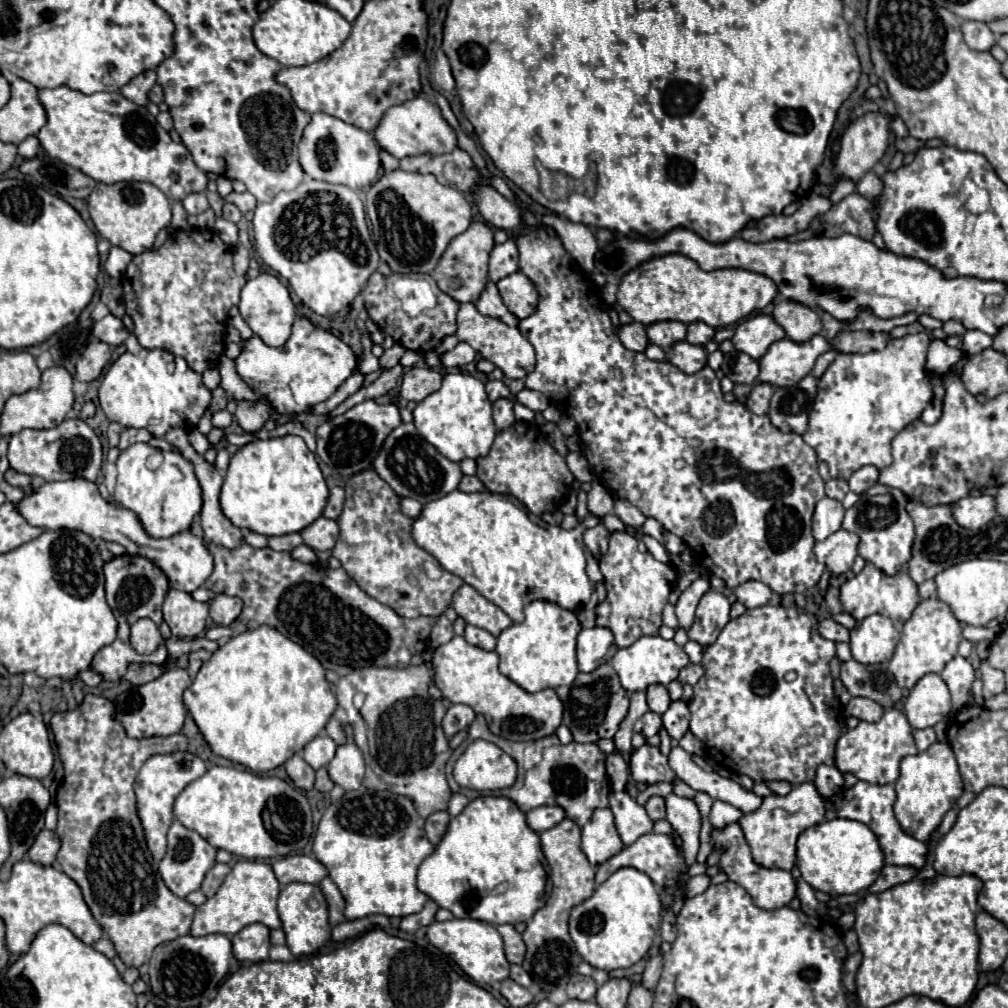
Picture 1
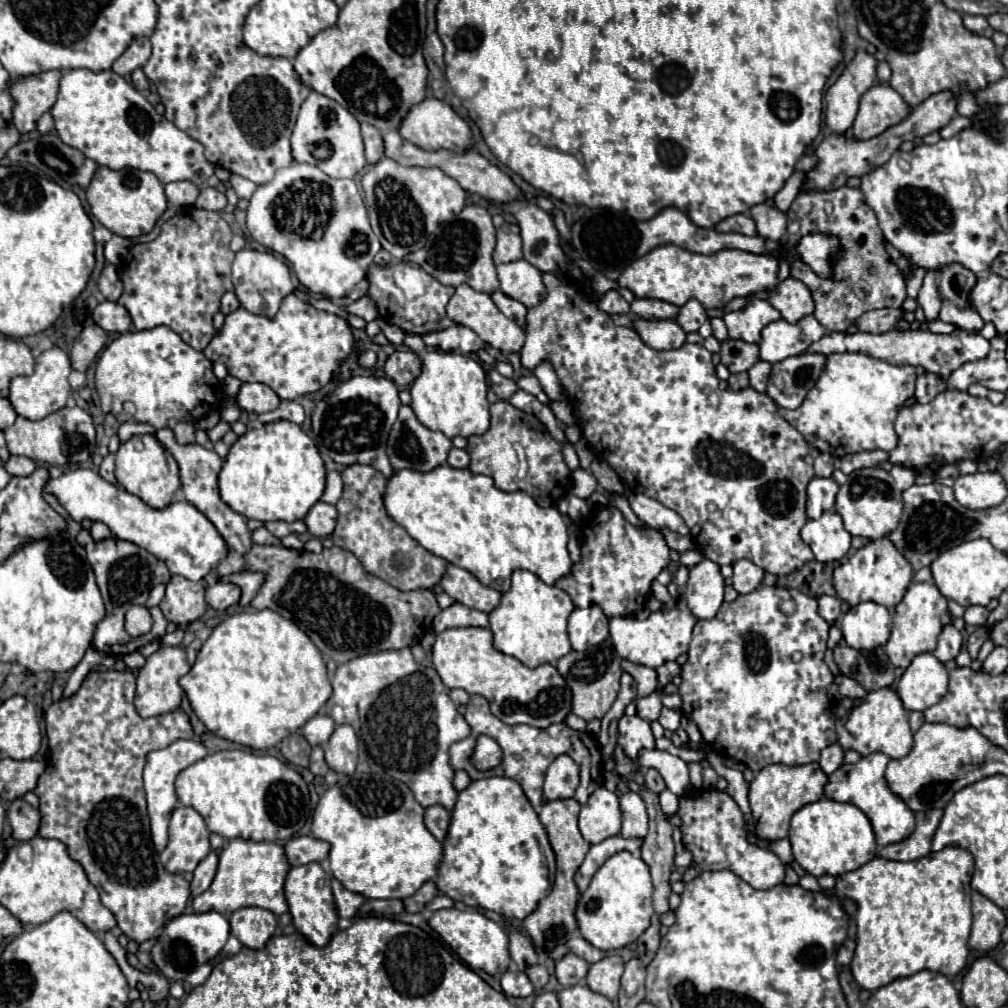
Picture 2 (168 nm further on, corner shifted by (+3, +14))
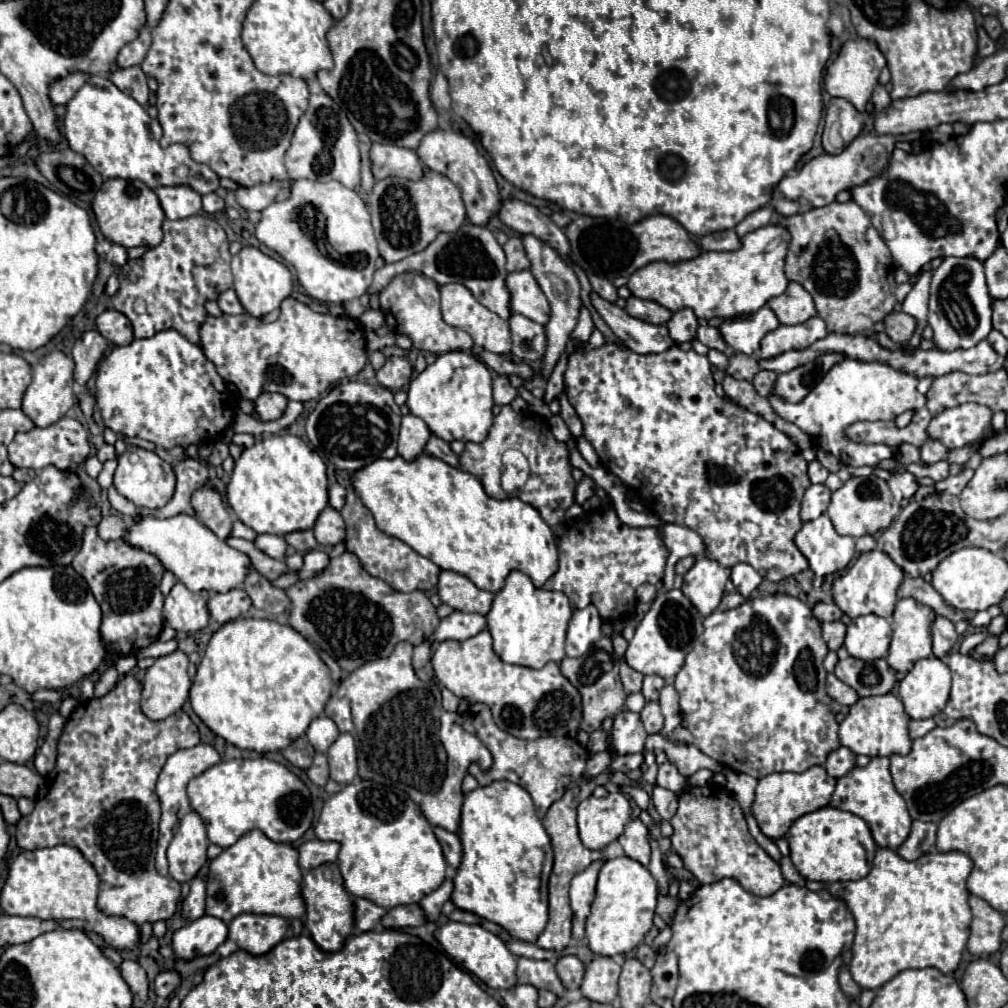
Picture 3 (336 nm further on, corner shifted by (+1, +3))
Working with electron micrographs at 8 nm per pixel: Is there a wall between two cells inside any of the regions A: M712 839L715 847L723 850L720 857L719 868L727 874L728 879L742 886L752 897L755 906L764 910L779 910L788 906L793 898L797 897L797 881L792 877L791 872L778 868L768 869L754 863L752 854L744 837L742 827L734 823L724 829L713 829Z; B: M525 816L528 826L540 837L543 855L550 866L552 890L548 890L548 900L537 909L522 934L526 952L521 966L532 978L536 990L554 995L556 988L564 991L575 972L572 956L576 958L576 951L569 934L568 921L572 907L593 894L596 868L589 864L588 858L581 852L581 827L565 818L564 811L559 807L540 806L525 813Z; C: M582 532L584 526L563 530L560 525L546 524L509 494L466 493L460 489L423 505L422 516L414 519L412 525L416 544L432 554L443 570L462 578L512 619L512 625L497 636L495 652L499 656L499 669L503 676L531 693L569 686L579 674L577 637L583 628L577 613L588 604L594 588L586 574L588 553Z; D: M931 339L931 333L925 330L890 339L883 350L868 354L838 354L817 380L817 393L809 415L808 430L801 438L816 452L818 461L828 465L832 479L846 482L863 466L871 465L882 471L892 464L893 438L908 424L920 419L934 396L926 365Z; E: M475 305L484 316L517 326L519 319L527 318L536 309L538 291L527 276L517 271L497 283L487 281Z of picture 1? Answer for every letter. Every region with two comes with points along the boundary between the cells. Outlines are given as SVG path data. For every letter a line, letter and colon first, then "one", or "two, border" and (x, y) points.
A: one
B: two, border (564, 816), (559, 822), (538, 834)
C: two, border (576, 613), (551, 601), (535, 599), (523, 609), (523, 619), (513, 623)
D: one
E: two, border (497, 283), (496, 287), (501, 301), (519, 318)

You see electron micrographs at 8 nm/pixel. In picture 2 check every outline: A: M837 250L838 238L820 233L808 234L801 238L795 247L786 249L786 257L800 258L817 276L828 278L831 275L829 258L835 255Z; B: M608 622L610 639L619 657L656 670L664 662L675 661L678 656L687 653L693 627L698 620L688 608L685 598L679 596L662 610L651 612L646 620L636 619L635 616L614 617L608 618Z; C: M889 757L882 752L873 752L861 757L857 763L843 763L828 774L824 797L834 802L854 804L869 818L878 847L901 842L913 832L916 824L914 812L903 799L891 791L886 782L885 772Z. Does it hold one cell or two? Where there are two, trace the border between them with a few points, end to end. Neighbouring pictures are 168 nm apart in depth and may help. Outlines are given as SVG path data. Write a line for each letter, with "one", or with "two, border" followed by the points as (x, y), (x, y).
A: one
B: one
C: one

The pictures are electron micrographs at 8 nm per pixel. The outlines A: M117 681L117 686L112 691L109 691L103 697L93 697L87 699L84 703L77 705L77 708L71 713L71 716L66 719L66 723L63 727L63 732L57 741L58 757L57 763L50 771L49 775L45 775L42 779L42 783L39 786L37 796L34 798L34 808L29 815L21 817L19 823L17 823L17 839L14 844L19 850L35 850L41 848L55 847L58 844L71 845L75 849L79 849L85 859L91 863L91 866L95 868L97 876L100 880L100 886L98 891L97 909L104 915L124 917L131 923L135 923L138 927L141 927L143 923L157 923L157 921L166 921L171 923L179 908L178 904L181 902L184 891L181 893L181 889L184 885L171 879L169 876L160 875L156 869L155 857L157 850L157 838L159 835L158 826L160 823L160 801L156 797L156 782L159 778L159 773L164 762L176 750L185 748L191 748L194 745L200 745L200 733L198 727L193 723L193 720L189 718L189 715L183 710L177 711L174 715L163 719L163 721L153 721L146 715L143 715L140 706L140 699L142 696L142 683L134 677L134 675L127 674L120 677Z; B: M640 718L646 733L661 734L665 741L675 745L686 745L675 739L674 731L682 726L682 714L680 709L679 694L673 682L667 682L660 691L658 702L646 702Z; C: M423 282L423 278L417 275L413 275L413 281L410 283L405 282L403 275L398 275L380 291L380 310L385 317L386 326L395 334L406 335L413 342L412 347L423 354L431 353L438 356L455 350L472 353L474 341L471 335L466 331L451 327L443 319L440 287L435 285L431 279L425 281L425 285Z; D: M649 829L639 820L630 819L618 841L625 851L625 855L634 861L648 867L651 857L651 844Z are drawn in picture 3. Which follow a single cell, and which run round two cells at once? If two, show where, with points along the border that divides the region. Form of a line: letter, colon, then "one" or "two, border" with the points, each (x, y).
A: one
B: two, border (658, 701), (660, 713), (663, 717), (660, 733)
C: one
D: one

